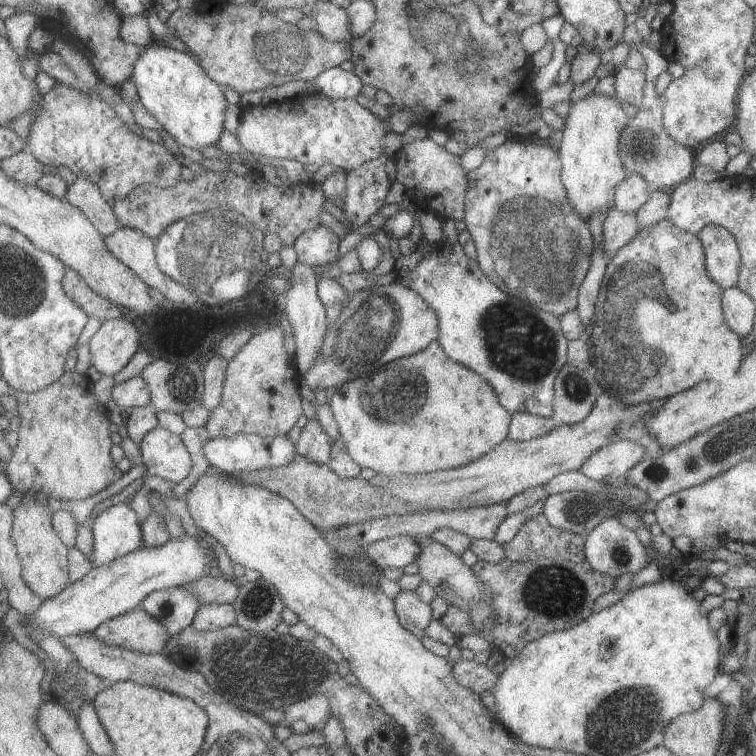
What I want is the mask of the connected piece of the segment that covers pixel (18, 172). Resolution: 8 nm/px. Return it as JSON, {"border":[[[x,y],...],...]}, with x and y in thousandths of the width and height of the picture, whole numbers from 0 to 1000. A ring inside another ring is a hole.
{"border":[[[38,198],[3,213],[5,224],[25,241],[49,243],[60,235],[62,221]]]}

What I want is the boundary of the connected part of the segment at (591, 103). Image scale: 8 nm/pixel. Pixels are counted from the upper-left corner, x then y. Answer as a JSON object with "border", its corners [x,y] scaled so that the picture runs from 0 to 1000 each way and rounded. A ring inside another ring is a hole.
{"border":[[[784,122],[770,131],[754,132],[753,152],[745,167],[739,196],[743,243],[761,279],[775,291],[786,279],[813,272],[813,249],[832,230],[819,205],[820,179],[832,160],[829,148],[810,128]]]}

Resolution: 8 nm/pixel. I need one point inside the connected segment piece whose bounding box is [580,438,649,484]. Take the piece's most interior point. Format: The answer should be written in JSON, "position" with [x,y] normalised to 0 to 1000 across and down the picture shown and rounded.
{"position":[812,608]}

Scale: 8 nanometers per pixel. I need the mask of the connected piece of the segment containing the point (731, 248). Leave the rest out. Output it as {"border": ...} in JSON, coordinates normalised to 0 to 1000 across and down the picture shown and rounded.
{"border":[[[934,298],[923,310],[933,331],[937,365],[955,384],[976,380],[980,333],[971,311],[952,298]]]}

